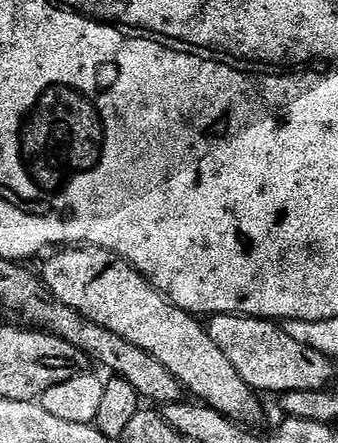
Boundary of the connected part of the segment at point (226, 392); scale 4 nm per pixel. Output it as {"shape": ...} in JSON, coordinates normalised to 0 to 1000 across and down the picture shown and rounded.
{"shape":[[[189,555],[142,582],[124,630],[172,682],[231,700],[257,722],[337,745],[337,754],[373,763],[373,772],[396,772],[396,781],[467,808],[467,817],[527,853],[536,878],[556,883],[559,876],[589,910],[645,926],[704,957],[766,959],[757,955],[769,948],[772,896],[722,860],[716,844],[692,835],[680,808],[645,790],[612,738],[571,707],[538,700],[476,664],[379,589],[325,564],[269,555]]]}

